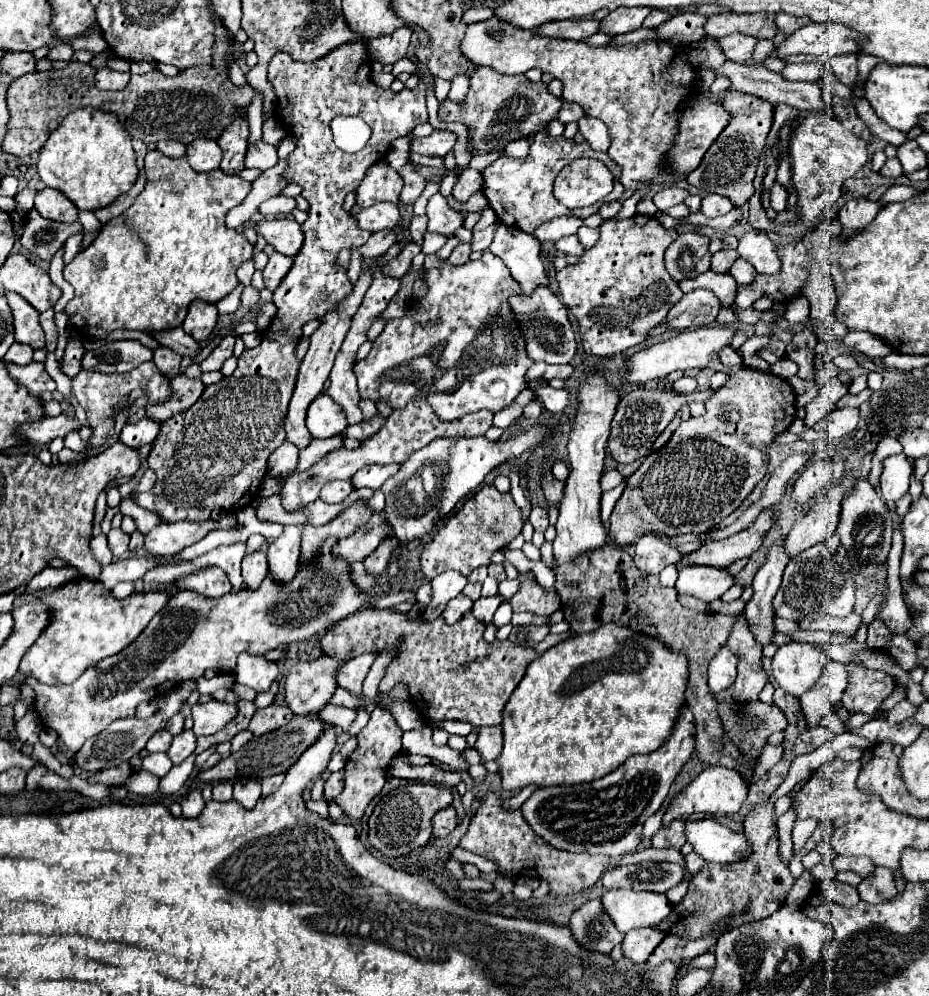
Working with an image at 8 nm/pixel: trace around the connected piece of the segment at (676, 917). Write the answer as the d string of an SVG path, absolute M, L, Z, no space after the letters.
M762 799L744 819L744 833L748 841L752 841L752 855L740 863L732 865L718 865L718 863L706 863L704 869L690 879L688 893L680 905L674 905L676 911L670 913L670 919L664 919L664 923L658 925L658 929L664 935L680 935L690 939L700 939L724 919L732 917L732 923L728 929L738 927L748 921L760 921L774 911L778 911L788 891L794 885L794 877L790 875L788 865L780 859L778 847L778 827L774 823L774 803L768 803L768 799Z

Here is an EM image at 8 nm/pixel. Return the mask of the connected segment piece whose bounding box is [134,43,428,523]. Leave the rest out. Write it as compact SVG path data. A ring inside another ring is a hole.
M348 43L338 49L338 53L330 53L328 57L316 61L316 63L302 63L294 61L288 53L276 53L268 65L268 79L272 81L276 95L278 95L278 105L276 105L276 119L288 127L288 131L296 139L296 149L290 153L290 165L284 173L284 177L290 183L298 183L304 187L302 197L310 203L308 219L302 225L304 231L304 245L300 253L294 259L292 269L280 283L280 287L274 291L274 305L278 307L272 325L266 329L262 341L258 347L252 351L244 351L238 359L238 367L230 377L224 377L222 381L208 385L204 389L204 395L184 413L174 415L160 423L160 433L152 443L150 451L150 469L156 471L158 481L148 493L134 495L134 501L148 509L158 513L164 521L176 523L176 521L200 521L210 517L210 511L214 507L224 509L224 511L234 511L250 505L260 489L260 481L266 475L268 467L266 461L270 453L280 447L286 439L284 433L284 417L288 409L288 401L294 391L296 375L300 361L296 357L296 347L302 339L302 327L312 321L320 319L328 311L336 309L336 303L340 299L346 299L352 291L352 283L346 277L346 269L342 269L336 259L342 249L356 249L364 245L370 237L368 231L358 229L358 223L352 215L348 215L342 209L346 193L354 191L360 181L364 179L364 173L370 165L380 161L390 147L390 143L398 137L408 135L418 123L428 121L428 111L426 111L426 85L418 83L414 89L402 89L400 93L394 93L392 89L380 89L372 83L370 79L370 61L366 53L364 43ZM280 101L290 105L290 117L280 117ZM336 115L354 115L364 119L370 129L372 137L366 143L366 147L358 153L344 153L340 151L334 141L328 123Z

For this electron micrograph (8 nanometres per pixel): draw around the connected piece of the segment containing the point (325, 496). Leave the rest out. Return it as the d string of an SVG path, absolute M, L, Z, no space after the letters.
M330 481L320 491L320 499L326 503L342 503L352 493L350 481Z

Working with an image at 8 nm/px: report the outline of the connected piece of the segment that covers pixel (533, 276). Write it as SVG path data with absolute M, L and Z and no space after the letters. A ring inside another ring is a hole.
M498 223L490 251L504 261L524 293L530 295L536 287L550 287L544 263L540 261L540 243L530 233L512 231Z

